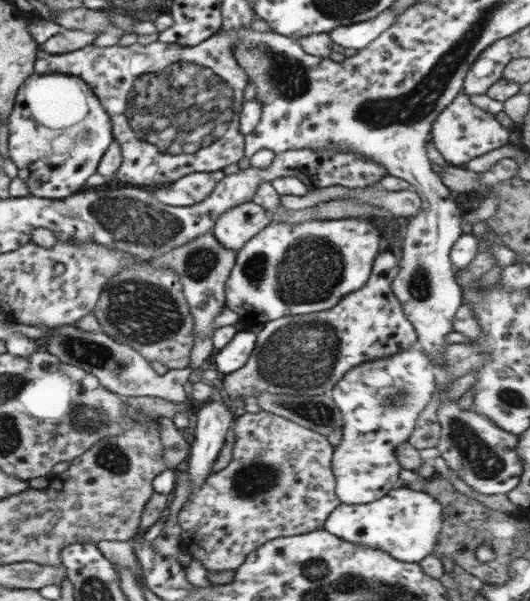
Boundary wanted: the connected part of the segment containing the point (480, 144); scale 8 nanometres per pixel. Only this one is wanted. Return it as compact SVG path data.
M462 92L435 118L432 142L450 165L463 166L472 158L505 146L509 143L510 133L493 114L471 104L469 96Z

